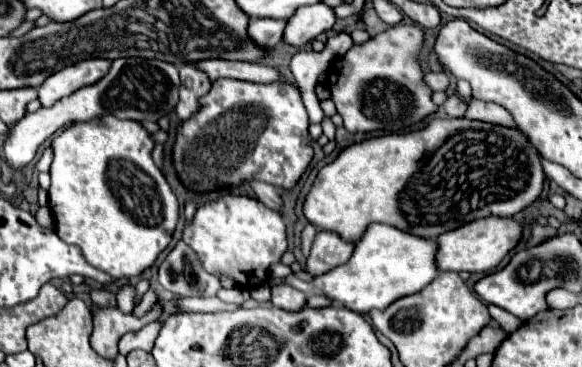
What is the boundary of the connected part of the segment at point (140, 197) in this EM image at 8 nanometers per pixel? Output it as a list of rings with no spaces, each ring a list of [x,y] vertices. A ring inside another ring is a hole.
[[[115,116],[93,118],[91,122],[75,122],[51,142],[51,188],[49,208],[57,218],[57,234],[67,244],[79,246],[85,260],[97,270],[113,278],[133,278],[147,270],[155,258],[171,242],[179,218],[179,202],[171,192],[163,172],[155,166],[151,152],[155,140],[141,122],[121,120]]]

